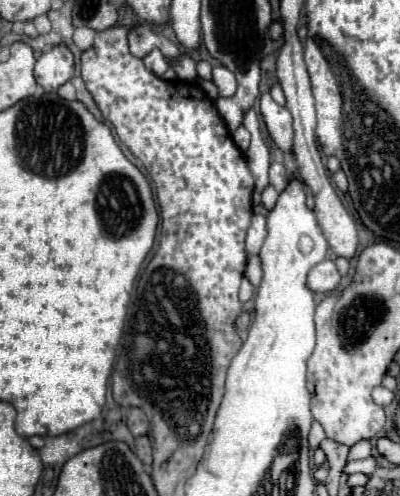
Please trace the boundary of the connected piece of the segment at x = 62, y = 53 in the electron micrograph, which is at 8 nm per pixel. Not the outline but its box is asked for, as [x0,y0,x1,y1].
[35,46,75,92]

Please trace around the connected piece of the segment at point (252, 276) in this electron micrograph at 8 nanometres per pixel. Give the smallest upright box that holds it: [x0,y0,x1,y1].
[245,256,263,288]

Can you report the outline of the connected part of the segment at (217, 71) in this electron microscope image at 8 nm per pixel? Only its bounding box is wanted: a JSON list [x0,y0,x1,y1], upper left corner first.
[213,66,237,98]

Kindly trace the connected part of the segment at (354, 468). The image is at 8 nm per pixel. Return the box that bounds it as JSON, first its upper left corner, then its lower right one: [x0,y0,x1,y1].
[343,458,377,474]

